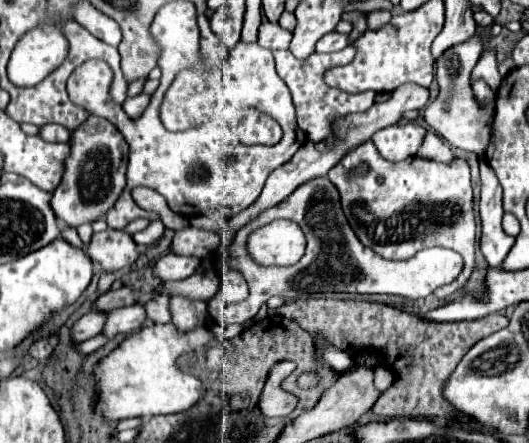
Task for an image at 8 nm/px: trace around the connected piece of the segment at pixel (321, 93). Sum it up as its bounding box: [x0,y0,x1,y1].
[275,46,375,142]

